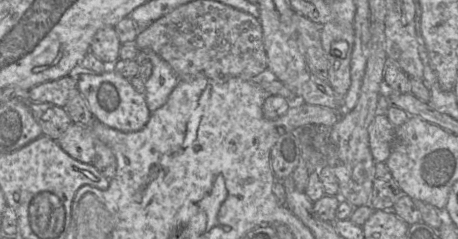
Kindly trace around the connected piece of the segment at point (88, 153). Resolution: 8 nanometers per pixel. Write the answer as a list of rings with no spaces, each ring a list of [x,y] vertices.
[[[72,122],[56,141],[72,158],[86,164],[93,163],[95,137],[90,126],[82,126]]]

